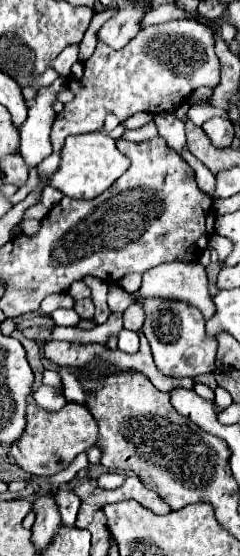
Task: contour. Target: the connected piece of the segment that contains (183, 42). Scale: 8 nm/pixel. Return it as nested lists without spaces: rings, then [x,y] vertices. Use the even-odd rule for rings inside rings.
[[[183,19],[145,27],[141,35],[119,51],[97,43],[93,57],[73,67],[73,75],[81,81],[89,97],[75,97],[57,115],[51,129],[53,153],[41,161],[39,173],[47,177],[59,167],[59,151],[69,135],[101,131],[107,113],[113,113],[121,123],[139,111],[167,113],[199,87],[217,87],[221,83],[221,61],[215,55],[215,35],[211,27],[193,19]]]

